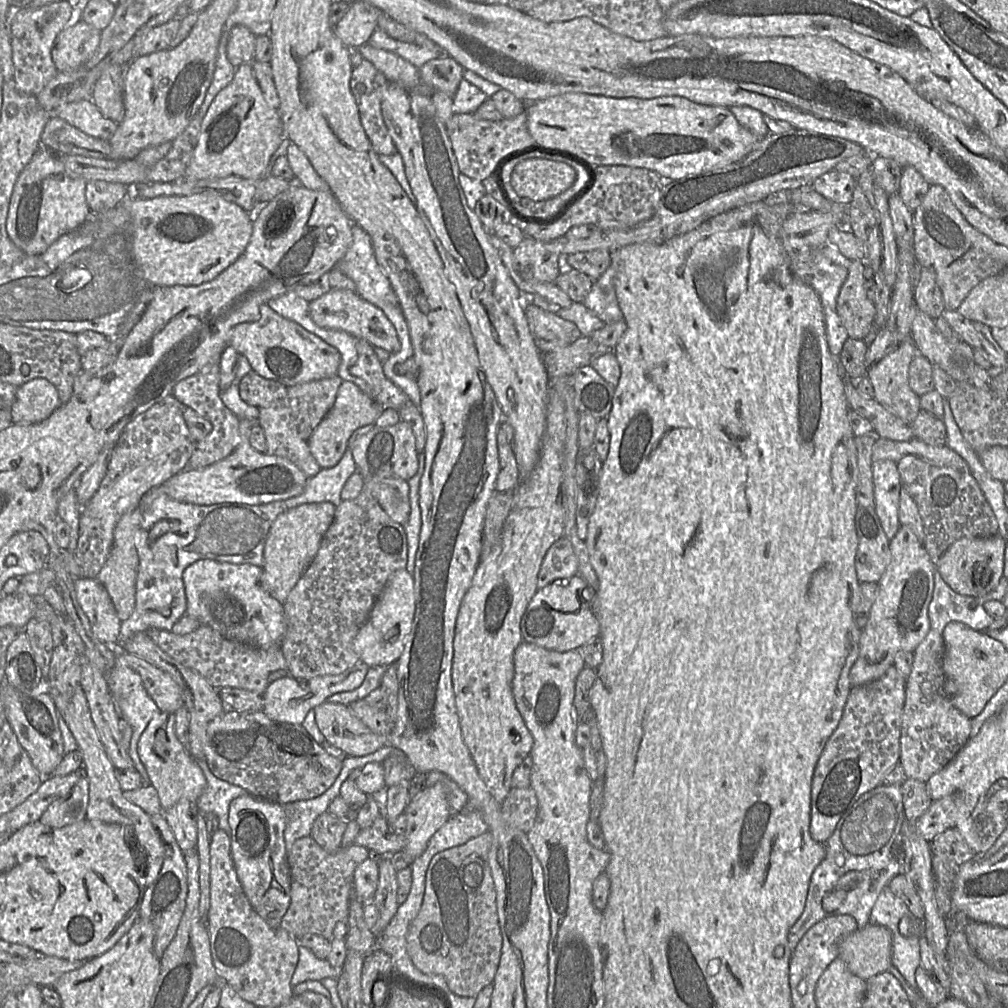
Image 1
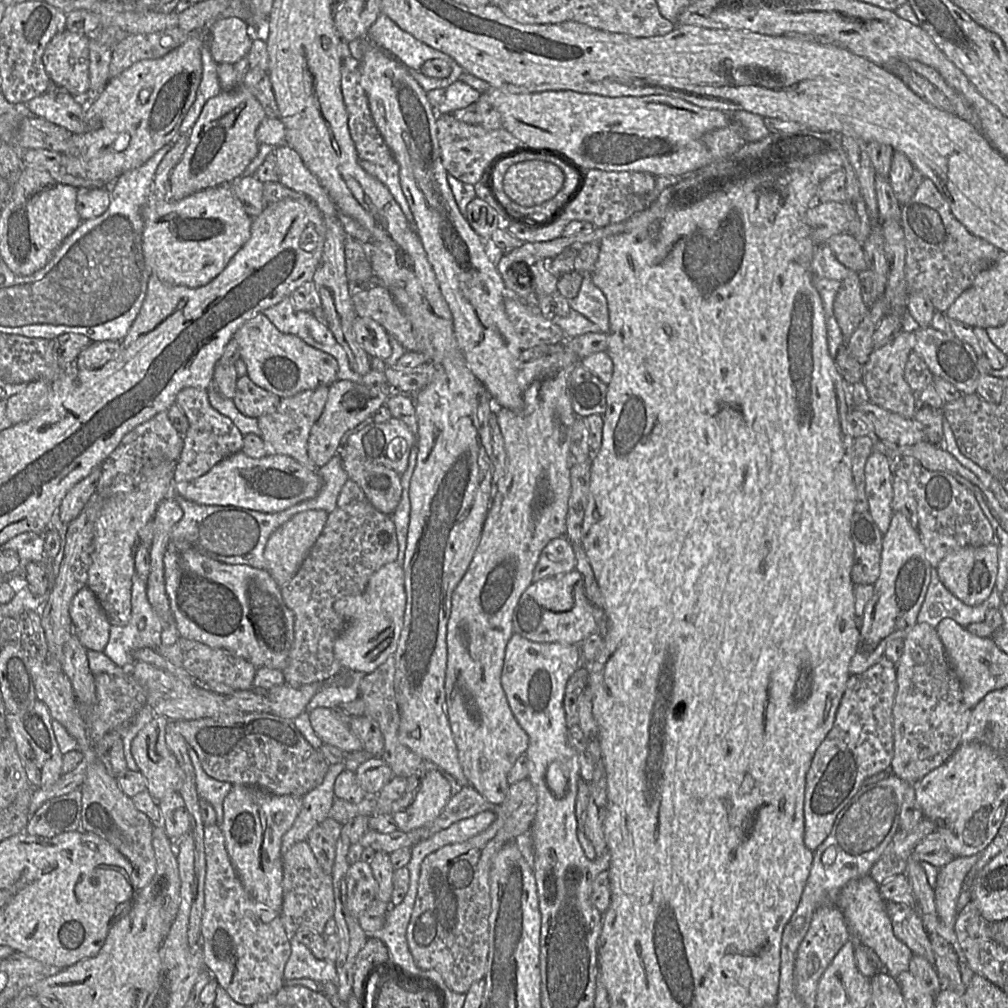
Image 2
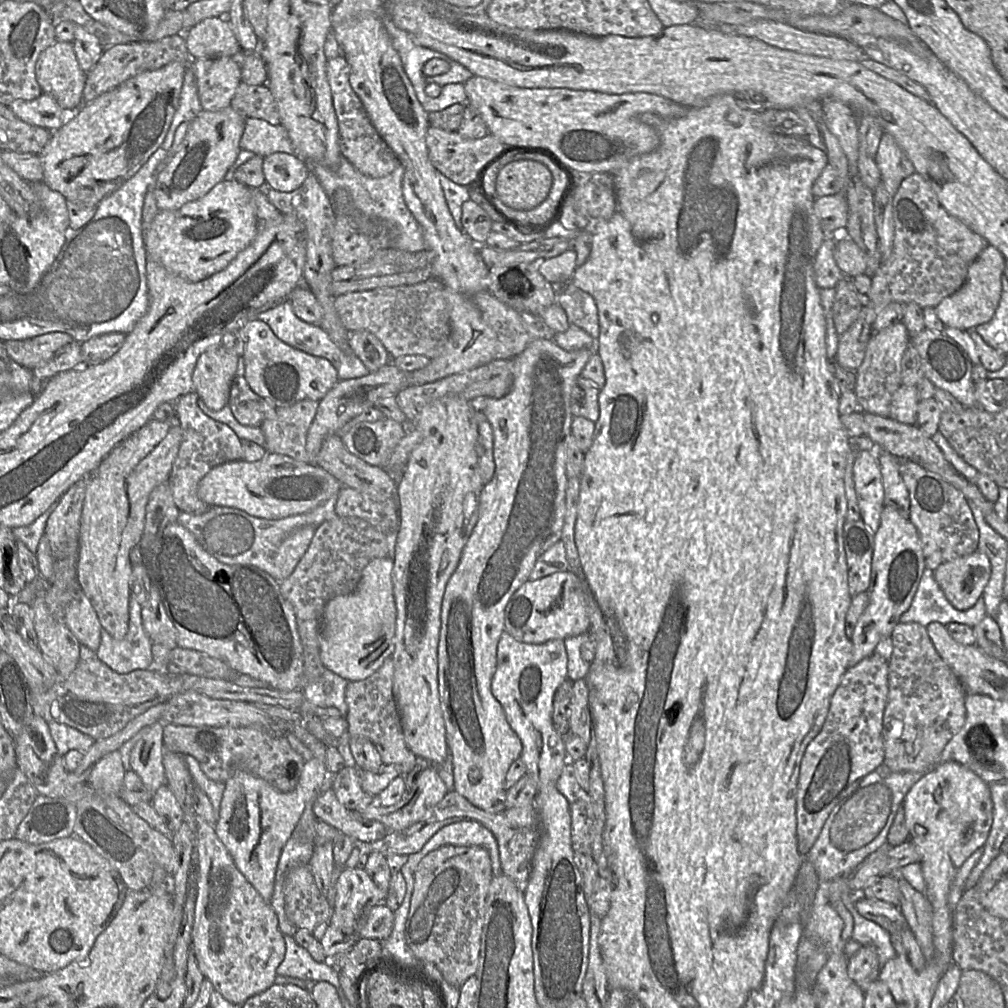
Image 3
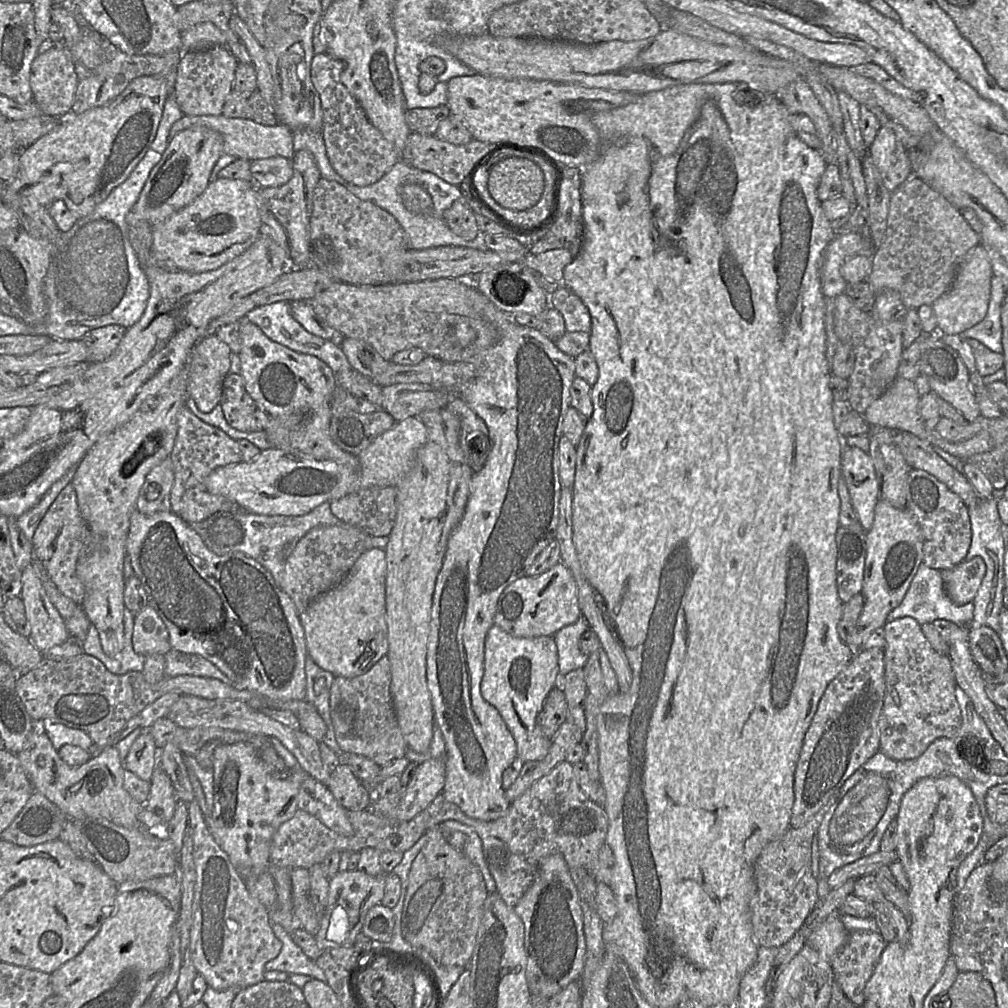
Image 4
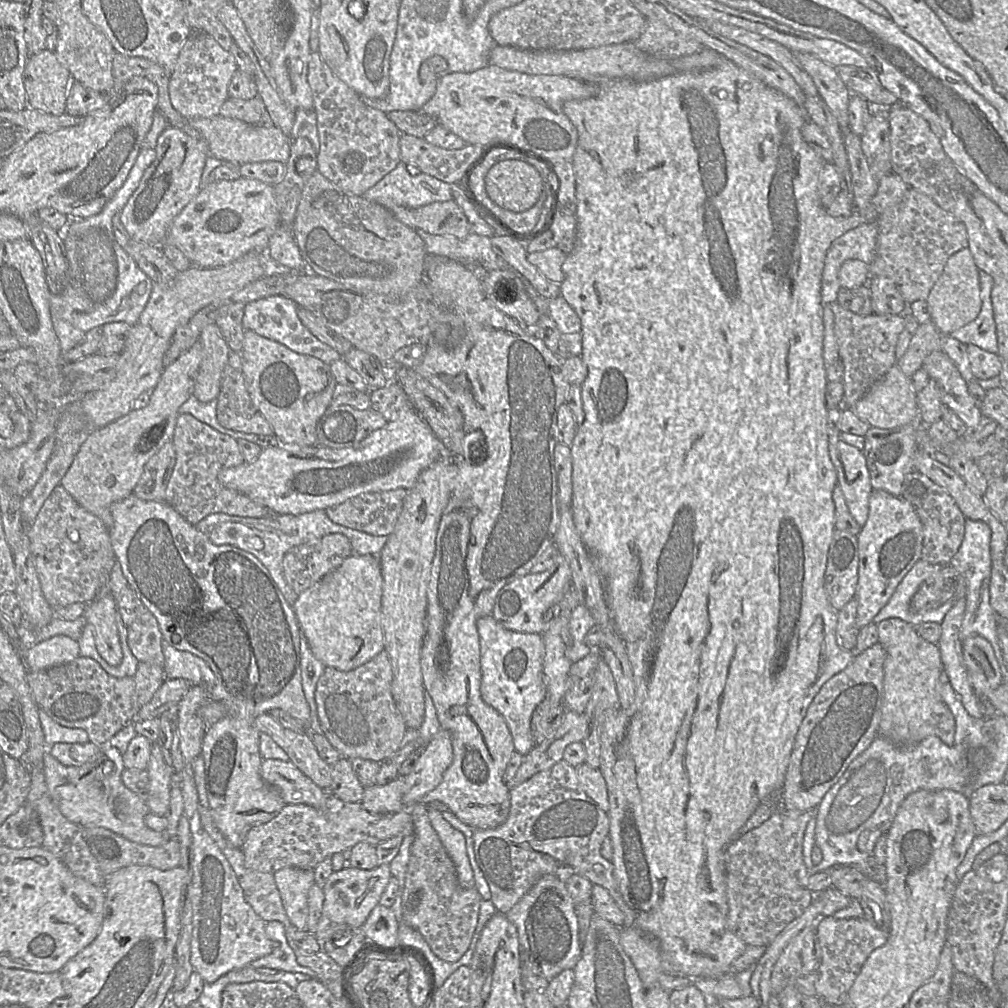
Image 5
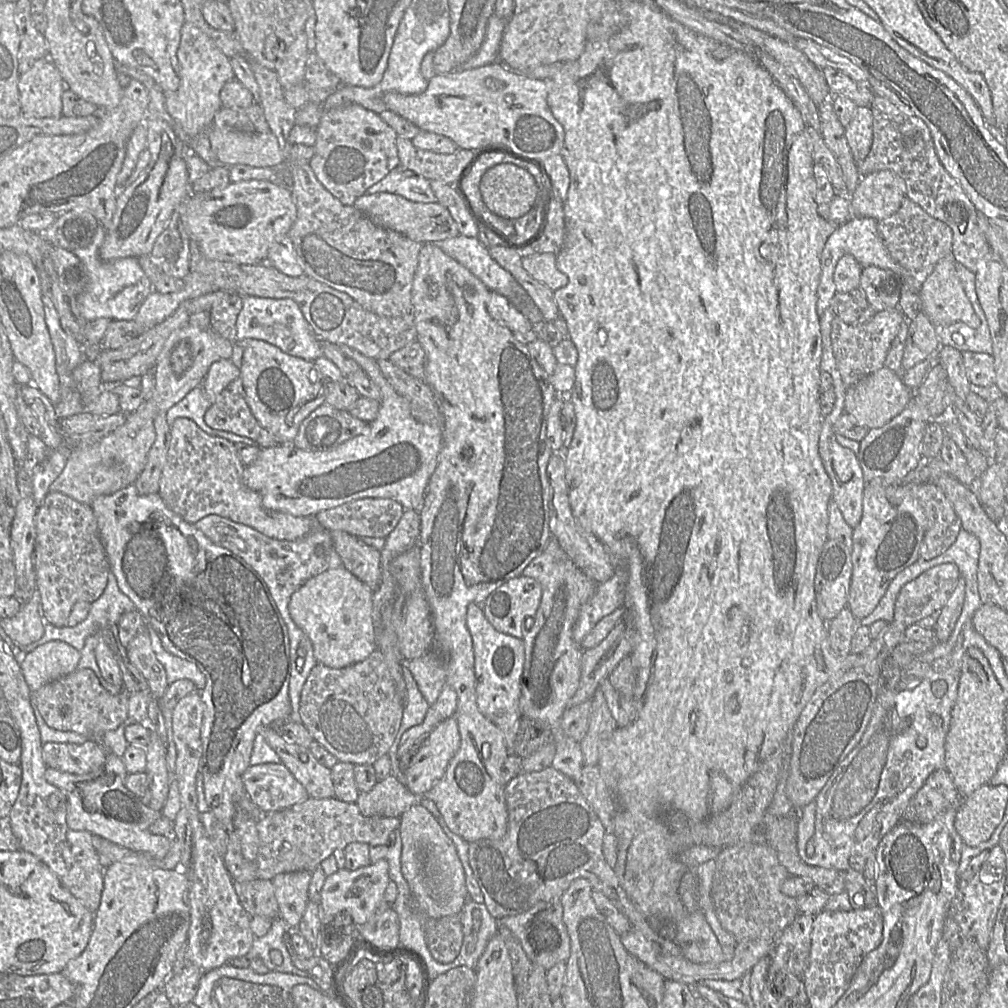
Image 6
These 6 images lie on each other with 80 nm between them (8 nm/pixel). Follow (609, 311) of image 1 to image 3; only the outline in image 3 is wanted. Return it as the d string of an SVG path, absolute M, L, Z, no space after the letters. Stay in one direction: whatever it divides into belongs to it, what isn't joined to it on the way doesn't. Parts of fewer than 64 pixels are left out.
M571 282L557 292L556 302L565 310L569 325L576 325L597 339L599 320L594 298Z

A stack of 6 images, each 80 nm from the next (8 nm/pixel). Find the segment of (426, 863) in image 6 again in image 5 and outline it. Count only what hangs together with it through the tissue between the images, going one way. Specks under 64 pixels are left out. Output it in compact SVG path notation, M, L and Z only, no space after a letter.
M429 806L428 813L432 827L454 863L459 884L466 889L474 888L475 881L466 853L465 835L453 828L436 808Z

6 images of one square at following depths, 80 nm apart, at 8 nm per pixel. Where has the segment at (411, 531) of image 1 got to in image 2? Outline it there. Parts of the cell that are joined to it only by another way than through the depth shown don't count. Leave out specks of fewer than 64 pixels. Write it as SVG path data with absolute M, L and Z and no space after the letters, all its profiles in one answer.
M414 445L409 454L408 467L404 473L400 475L401 486L402 486L402 496L398 506L396 507L394 513L391 515L394 521L397 541L398 541L398 558L396 563L402 565L404 552L407 544L407 533L409 528L410 519L410 501L409 501L409 485L411 476L413 474L416 459L417 459L418 449Z

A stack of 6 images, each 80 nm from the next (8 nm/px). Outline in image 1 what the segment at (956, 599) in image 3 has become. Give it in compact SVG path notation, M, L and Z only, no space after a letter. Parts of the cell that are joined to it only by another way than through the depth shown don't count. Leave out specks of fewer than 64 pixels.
M998 534L990 537L963 537L946 550L935 568L954 592L981 597L995 589L1003 577L1005 547L1005 540Z

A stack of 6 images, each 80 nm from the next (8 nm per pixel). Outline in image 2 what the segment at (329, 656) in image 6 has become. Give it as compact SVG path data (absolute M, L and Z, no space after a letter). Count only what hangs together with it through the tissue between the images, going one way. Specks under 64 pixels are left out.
M385 564L370 577L365 590L334 603L334 609L347 620L345 630L334 643L334 655L347 672L371 674L397 649L406 606L402 565Z

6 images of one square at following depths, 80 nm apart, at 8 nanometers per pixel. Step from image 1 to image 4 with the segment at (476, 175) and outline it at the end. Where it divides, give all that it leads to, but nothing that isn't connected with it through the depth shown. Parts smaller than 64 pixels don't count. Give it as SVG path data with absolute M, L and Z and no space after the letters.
M411 133L401 152L401 159L413 167L436 174L450 184L460 185L465 179L469 181L470 174L478 162L493 151L498 143L492 144L473 139L468 144L455 145L442 141L434 135Z

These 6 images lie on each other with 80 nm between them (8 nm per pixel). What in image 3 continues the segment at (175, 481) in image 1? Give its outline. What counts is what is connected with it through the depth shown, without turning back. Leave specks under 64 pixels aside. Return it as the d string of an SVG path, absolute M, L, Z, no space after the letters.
M267 453L258 461L229 461L213 467L198 483L198 497L209 506L228 506L250 515L278 519L310 511L339 493L342 484L324 468L289 456Z

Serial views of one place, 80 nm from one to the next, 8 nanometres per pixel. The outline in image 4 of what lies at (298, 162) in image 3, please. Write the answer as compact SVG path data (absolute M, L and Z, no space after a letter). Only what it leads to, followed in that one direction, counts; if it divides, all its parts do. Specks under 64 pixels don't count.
M281 156L251 161L253 183L258 188L278 187L293 176L293 162Z

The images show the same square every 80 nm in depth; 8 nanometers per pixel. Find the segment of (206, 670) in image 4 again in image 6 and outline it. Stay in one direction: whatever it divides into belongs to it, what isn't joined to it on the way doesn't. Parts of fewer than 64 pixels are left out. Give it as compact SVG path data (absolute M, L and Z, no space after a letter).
M146 620L145 623L151 639L152 649L165 669L167 683L171 684L179 679L189 679L195 684L197 689L201 691L206 683L204 674L194 663L170 653L162 645L158 634L146 622Z

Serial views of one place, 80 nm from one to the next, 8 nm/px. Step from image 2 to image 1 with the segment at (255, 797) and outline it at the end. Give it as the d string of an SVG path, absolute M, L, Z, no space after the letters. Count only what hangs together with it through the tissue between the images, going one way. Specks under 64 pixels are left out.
M247 793L231 801L228 822L231 830L231 856L243 891L260 917L269 926L279 928L291 901L283 805Z

